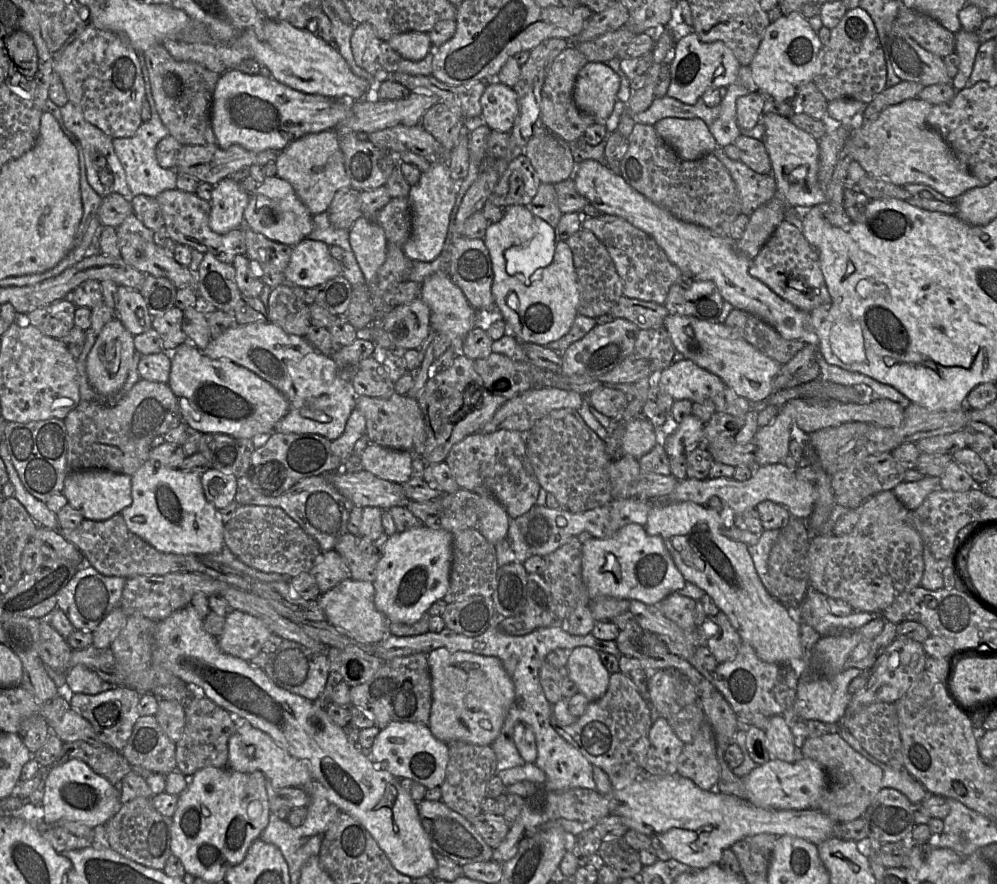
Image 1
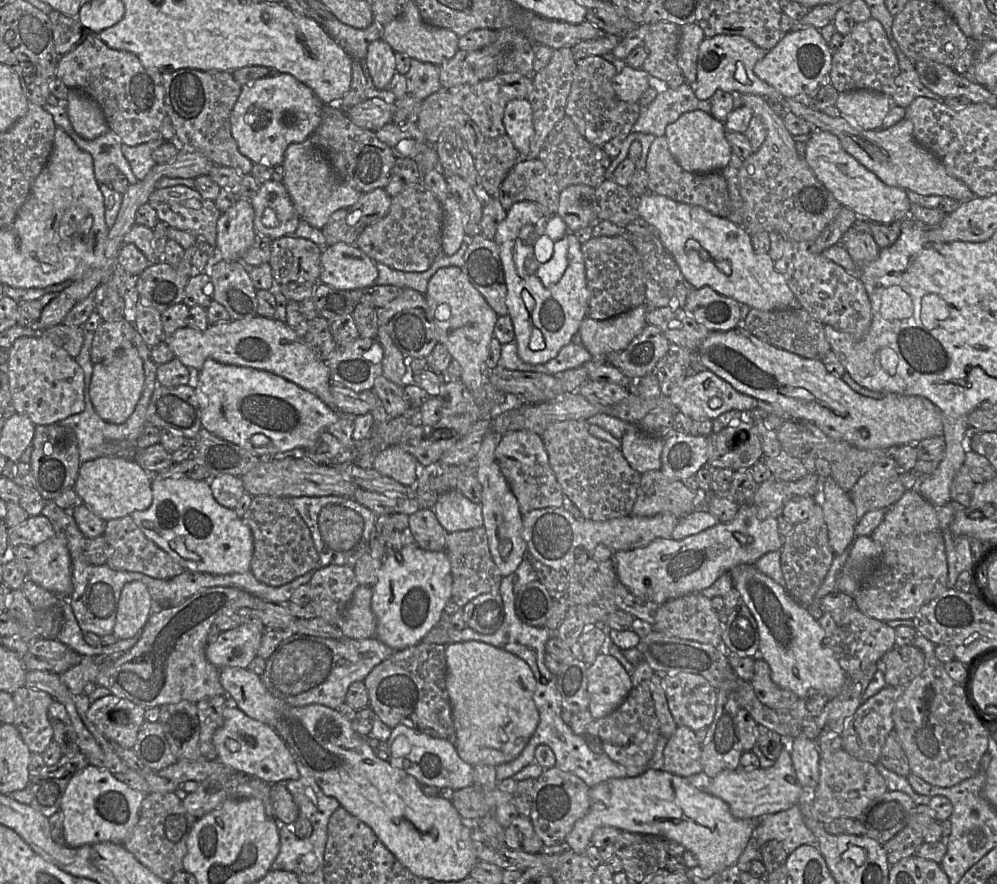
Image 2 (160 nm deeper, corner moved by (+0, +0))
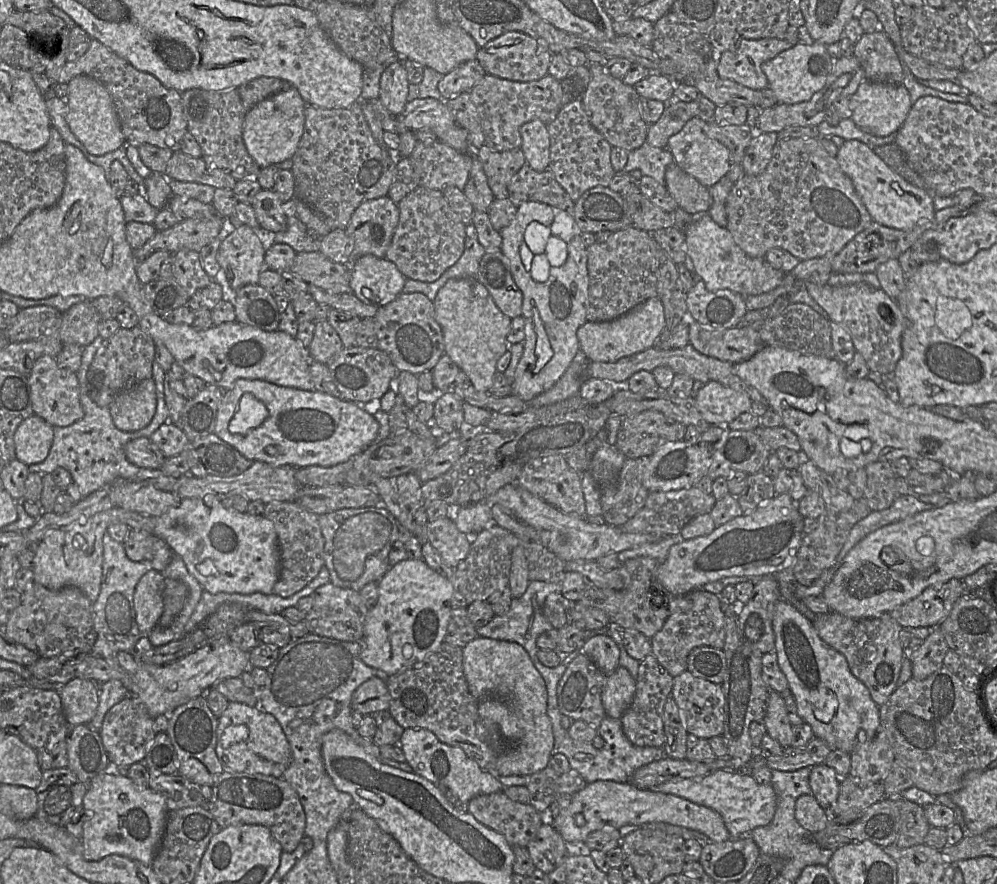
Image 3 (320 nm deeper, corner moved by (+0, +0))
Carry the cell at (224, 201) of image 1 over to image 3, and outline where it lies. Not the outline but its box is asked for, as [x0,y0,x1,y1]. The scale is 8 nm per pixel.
[217,225,266,291]

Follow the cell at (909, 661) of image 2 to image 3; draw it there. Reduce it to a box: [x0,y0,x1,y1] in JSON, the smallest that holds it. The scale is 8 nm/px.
[905,628,950,680]

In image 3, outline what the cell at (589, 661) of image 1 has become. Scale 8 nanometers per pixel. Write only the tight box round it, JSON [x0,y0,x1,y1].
[602,666,636,719]

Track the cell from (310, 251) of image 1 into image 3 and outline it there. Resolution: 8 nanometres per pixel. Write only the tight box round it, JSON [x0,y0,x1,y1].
[350,254,406,307]

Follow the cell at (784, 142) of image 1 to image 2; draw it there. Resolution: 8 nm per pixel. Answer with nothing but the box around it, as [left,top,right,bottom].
[803,128,911,224]

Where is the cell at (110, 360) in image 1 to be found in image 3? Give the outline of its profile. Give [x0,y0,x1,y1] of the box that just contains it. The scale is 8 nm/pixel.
[109,379,157,431]

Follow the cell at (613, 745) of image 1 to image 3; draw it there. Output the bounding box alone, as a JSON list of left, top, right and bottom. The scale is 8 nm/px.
[620,654,673,747]

